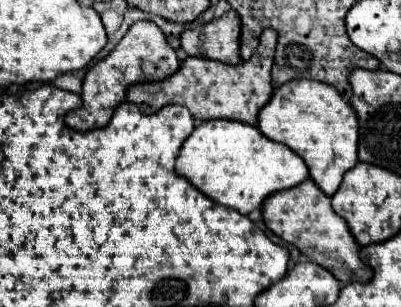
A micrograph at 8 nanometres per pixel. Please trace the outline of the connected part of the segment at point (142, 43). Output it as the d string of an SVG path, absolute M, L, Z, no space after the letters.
M135 22L123 36L123 40L115 46L115 50L107 58L103 58L101 62L97 62L93 68L87 70L83 78L83 90L81 90L83 108L87 112L69 112L65 116L65 124L77 132L103 128L109 124L113 110L125 100L125 92L131 84L163 80L175 74L177 70L179 70L177 54L167 44L163 32L159 32L159 28L151 22Z

